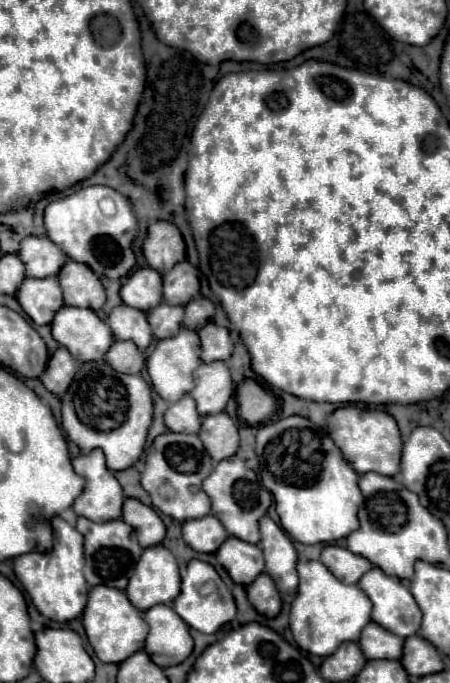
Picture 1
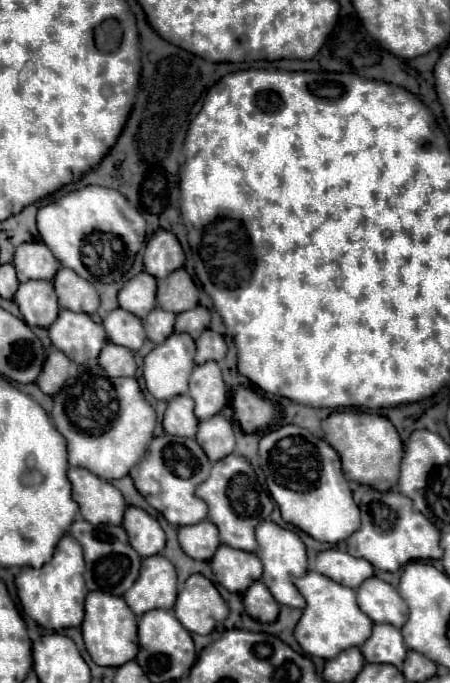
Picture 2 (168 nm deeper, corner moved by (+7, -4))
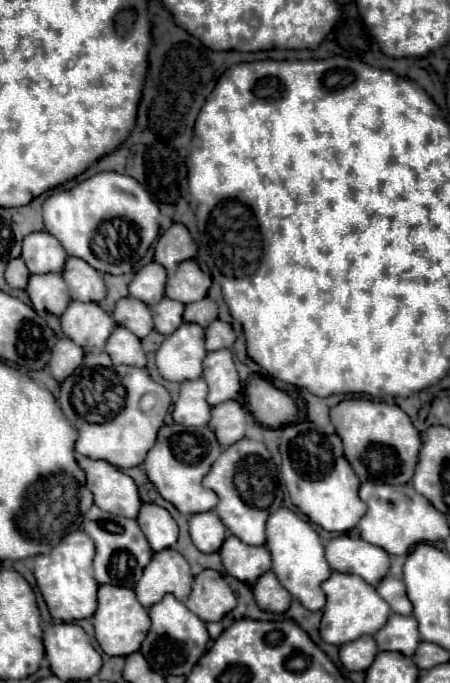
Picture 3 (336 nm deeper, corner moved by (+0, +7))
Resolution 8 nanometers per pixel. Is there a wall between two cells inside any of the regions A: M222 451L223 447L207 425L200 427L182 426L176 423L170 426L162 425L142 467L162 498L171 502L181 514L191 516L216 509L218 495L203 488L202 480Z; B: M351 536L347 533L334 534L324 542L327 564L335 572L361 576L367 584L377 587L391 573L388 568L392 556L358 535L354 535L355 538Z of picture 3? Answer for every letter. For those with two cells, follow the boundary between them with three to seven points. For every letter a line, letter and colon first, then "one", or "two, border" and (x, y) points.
A: one
B: one

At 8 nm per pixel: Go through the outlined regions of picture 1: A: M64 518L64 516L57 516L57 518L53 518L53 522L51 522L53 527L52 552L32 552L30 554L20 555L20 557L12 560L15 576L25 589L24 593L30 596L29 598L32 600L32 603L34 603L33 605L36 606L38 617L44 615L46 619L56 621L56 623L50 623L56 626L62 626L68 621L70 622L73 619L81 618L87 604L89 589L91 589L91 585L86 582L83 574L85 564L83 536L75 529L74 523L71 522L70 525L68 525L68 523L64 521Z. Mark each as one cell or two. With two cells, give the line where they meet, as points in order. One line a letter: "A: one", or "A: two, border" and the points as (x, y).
A: one

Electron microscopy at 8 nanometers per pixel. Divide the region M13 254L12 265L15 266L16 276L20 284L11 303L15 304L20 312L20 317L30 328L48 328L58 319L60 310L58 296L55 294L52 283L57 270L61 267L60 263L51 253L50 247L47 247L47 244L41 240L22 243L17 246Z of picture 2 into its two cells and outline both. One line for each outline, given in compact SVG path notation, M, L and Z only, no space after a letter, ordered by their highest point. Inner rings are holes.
M28 241L15 249L12 265L15 266L19 282L32 280L53 281L60 263L51 253L47 244L37 241Z
M32 280L20 282L11 303L30 328L48 328L58 319L60 307L52 281Z

